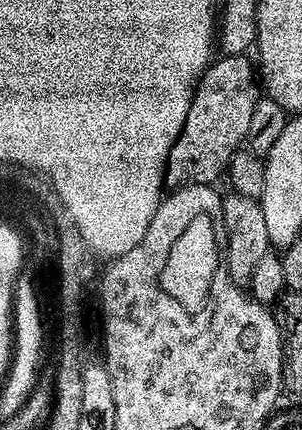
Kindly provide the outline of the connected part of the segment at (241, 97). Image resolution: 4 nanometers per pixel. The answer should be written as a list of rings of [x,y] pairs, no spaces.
[[[243,55],[218,56],[202,73],[190,101],[184,128],[170,149],[166,161],[164,182],[167,187],[177,188],[191,182],[213,183],[213,178],[223,177],[232,156],[243,149],[249,136],[256,93],[256,66]]]

